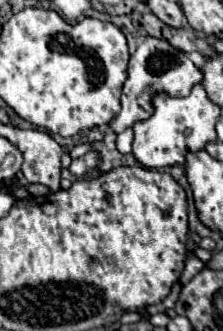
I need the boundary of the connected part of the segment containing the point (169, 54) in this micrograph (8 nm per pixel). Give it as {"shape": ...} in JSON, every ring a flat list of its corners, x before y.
{"shape":[[145,37,129,59,127,81,123,85,123,95,121,95,121,111,109,123,111,131,121,133,127,127,133,127,135,121,143,121,143,119,151,117,151,113,153,113,151,97,155,91,165,91,171,97,185,97,185,95,189,95,189,91,195,83,201,83,201,79,203,79,203,75,199,75,199,69,181,51,171,47,165,39]]}

